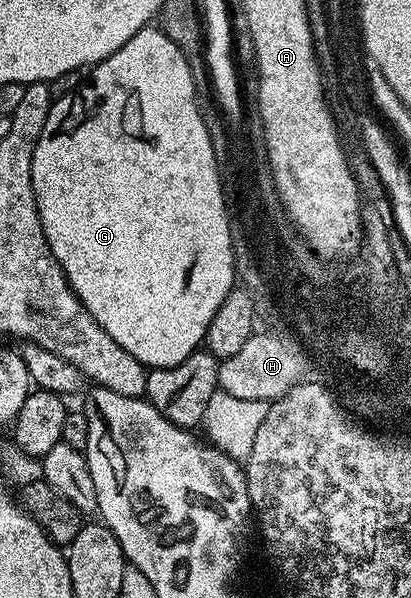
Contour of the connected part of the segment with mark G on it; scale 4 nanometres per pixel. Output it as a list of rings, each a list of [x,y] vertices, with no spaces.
[[[148,26],[141,29],[137,34],[133,34],[133,38],[129,38],[129,42],[125,42],[125,46],[121,46],[121,50],[117,50],[112,56],[102,60],[100,64],[94,65],[94,67],[90,69],[89,75],[91,75],[91,77],[89,77],[88,80],[86,77],[75,91],[58,97],[58,99],[52,103],[51,109],[49,110],[49,118],[45,118],[45,130],[41,130],[41,138],[37,138],[37,146],[33,150],[31,185],[33,186],[33,194],[37,202],[37,214],[41,218],[41,230],[45,232],[45,238],[49,242],[49,250],[53,254],[53,258],[57,258],[57,262],[65,274],[65,278],[69,282],[69,286],[75,291],[77,298],[81,301],[89,315],[102,326],[105,330],[105,334],[109,334],[109,338],[113,338],[113,342],[117,342],[117,346],[121,346],[121,350],[133,354],[133,358],[137,358],[137,362],[141,362],[148,369],[172,368],[181,362],[185,362],[185,358],[192,356],[200,345],[206,341],[209,322],[213,322],[213,314],[217,314],[217,310],[221,310],[221,302],[225,302],[225,298],[231,293],[234,286],[234,248],[227,248],[227,245],[230,244],[227,238],[231,235],[233,224],[221,222],[221,206],[215,203],[213,168],[216,165],[209,132],[207,132],[202,118],[199,117],[197,98],[194,94],[194,86],[191,84],[189,62],[185,62],[185,54],[181,54],[181,50],[158,27]]]

